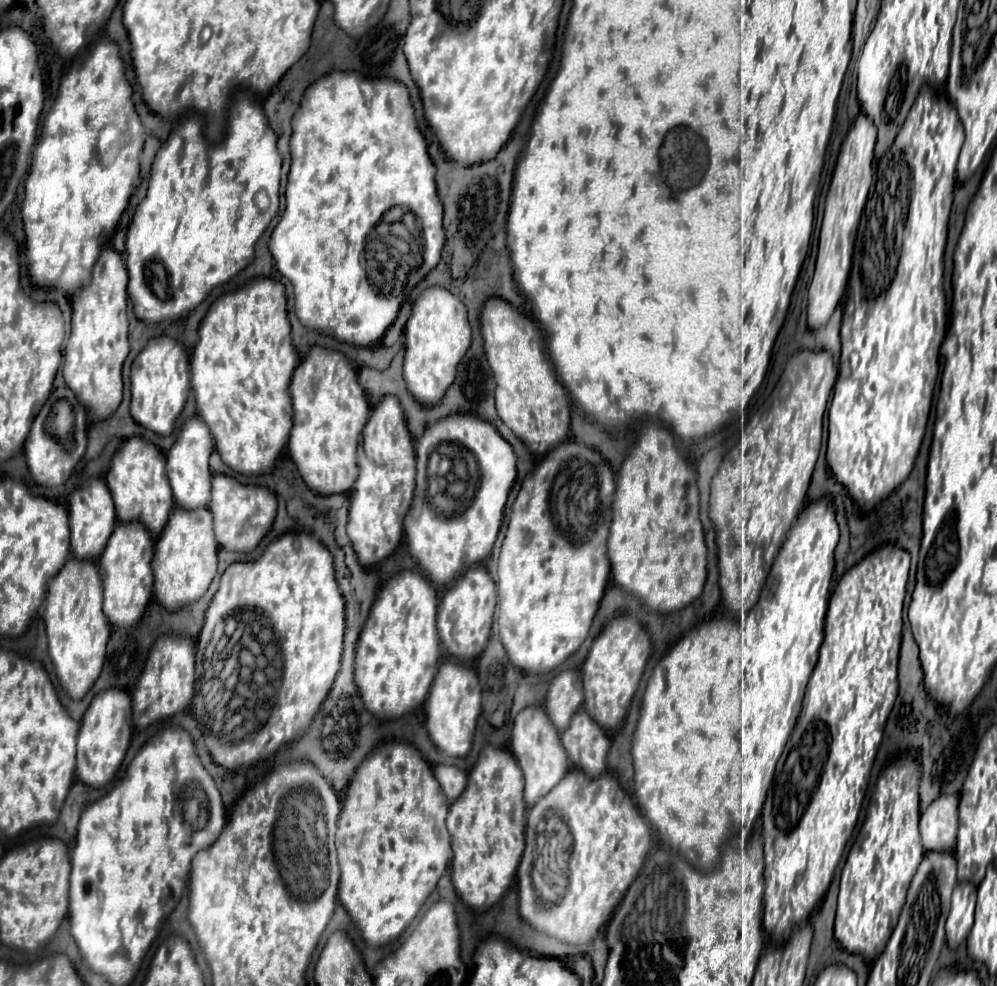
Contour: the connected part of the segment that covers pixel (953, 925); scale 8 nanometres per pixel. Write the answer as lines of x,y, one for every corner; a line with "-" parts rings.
958,882
952,894
952,908
946,920
946,942
956,948
970,932
974,922
974,902
976,886
972,882

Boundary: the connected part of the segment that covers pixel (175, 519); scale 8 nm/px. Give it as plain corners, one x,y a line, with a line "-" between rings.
174,506
168,524
156,540
156,552
152,558
154,594
158,602
168,610
178,610
180,606
202,598
216,576
216,552
218,544
212,528
212,512
208,508
188,512
186,508

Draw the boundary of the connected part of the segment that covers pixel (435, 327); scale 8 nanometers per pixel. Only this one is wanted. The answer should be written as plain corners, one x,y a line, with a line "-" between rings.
442,286
426,288
412,304
412,314
404,326
404,338
404,380
408,390
424,406
434,406
444,396
448,384
452,384
456,366
472,340
464,304

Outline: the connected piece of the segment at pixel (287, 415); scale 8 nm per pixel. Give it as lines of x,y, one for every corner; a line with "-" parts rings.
260,276
232,292
232,298
220,296
216,302
212,302
198,328
198,342
190,358
192,390
196,398
196,410
208,424
216,442
216,450
232,470
240,474
262,474
274,468
274,462
286,446
288,432
292,428
288,380
296,364
298,354
290,338
290,322
286,316
286,294
282,282

